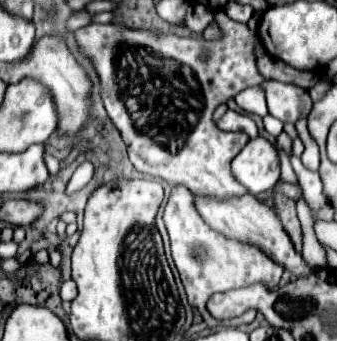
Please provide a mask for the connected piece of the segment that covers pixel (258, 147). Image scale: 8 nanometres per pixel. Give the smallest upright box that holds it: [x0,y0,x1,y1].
[231,137,279,195]

